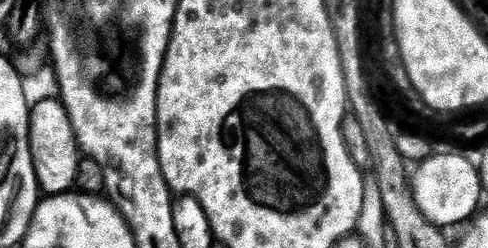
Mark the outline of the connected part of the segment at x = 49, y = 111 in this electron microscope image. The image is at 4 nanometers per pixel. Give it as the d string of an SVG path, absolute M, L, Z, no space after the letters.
M52 97L31 106L28 114L28 142L39 192L44 195L68 195L77 188L82 150L76 142L74 127L64 102Z

